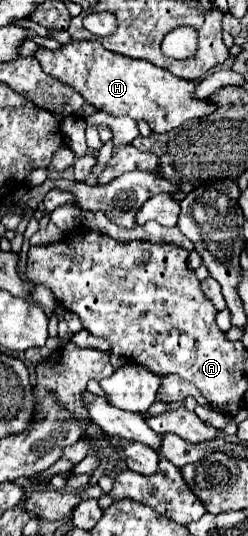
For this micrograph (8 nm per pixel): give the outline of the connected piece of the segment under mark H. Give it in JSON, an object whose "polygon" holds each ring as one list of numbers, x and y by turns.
{"polygon":[[73,40,57,52,39,48,35,52,35,58,47,74,55,76,63,84,77,88,97,110,113,116,131,116,133,120,143,120,153,132,159,134,181,126,189,118,209,116,217,108,209,98,201,100,195,96,195,82,177,78,165,68,151,64,149,60,137,60,107,52,99,42]]}

